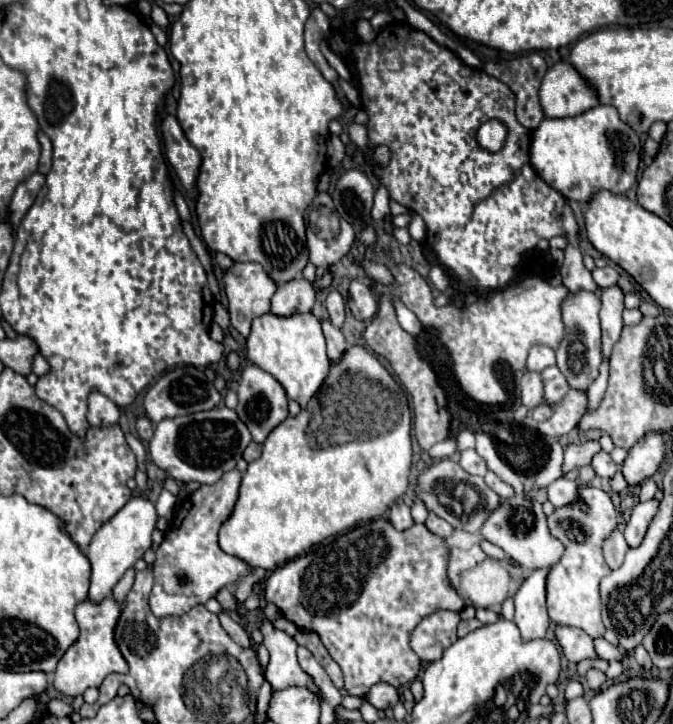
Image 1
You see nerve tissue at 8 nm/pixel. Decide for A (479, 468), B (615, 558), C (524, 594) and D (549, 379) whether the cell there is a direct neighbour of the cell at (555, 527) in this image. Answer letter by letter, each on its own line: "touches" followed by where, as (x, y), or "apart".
A: apart
B: touches (603, 552)
C: touches (545, 596)
D: apart

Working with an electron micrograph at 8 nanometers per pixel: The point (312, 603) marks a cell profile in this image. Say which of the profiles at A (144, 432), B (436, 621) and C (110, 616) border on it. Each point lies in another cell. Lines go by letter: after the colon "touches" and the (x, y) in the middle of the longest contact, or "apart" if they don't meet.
A: apart
B: touches (418, 623)
C: apart

